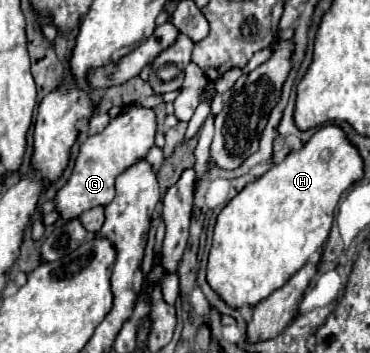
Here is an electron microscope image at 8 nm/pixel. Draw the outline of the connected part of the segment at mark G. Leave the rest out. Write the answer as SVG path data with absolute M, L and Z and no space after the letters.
M133 107L125 115L113 119L103 133L87 137L87 141L79 147L79 155L75 159L71 177L55 193L55 211L59 213L59 217L71 221L93 207L109 205L115 197L115 177L147 155L147 151L153 147L155 131L155 113L151 109Z

